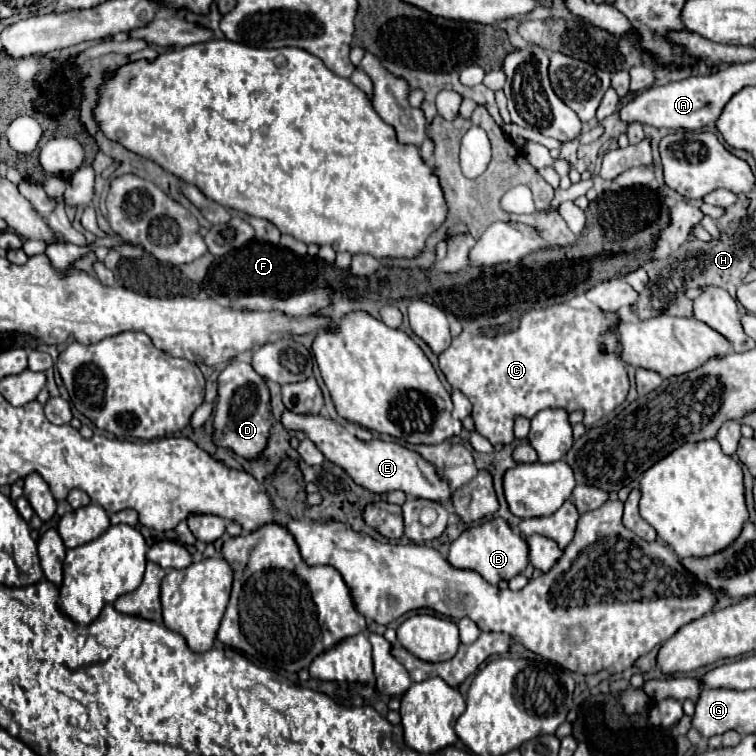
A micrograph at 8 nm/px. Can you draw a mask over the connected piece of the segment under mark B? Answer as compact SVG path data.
M495 517L479 527L471 527L463 531L461 537L451 543L451 551L447 559L453 567L477 571L485 581L489 581L491 585L497 585L525 571L529 563L529 547L521 533L513 531L501 517Z

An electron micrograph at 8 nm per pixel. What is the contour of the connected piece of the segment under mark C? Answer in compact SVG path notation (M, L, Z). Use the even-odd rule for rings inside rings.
M561 303L545 309L525 311L517 329L503 331L507 323L511 323L511 315L505 313L497 317L473 319L463 327L463 333L453 337L451 345L439 355L439 369L445 373L451 387L461 391L473 405L471 417L475 421L475 431L487 437L491 443L511 443L515 439L513 419L517 415L531 419L535 413L551 407L583 411L583 425L589 429L595 421L603 419L625 401L629 393L627 369L623 359L619 359L619 345L615 343L615 335L607 335L607 339L603 339L603 331L607 331L611 325L601 311L579 311L567 303ZM599 343L607 343L607 351L603 351Z

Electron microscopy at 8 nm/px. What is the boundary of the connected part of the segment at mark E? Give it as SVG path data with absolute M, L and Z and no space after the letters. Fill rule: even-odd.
M285 409L279 421L287 431L303 431L307 439L311 439L319 447L319 451L325 455L327 461L343 467L357 485L373 493L401 489L407 493L407 497L421 497L421 499L433 499L433 501L443 501L451 495L449 483L435 473L435 467L427 463L419 453L409 451L399 443L387 443L381 439L361 441L337 421L325 419L321 415L295 415L293 411Z

